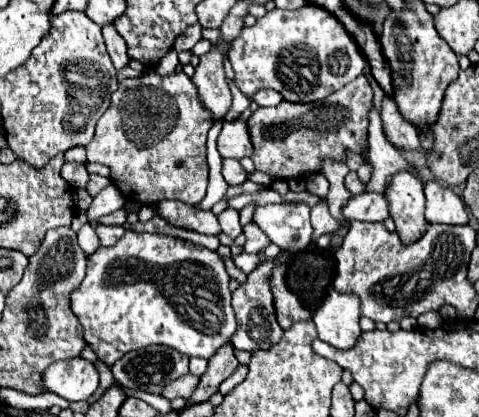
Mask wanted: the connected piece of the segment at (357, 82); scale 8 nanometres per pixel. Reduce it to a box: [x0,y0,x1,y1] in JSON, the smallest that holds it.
[247,74,373,180]

